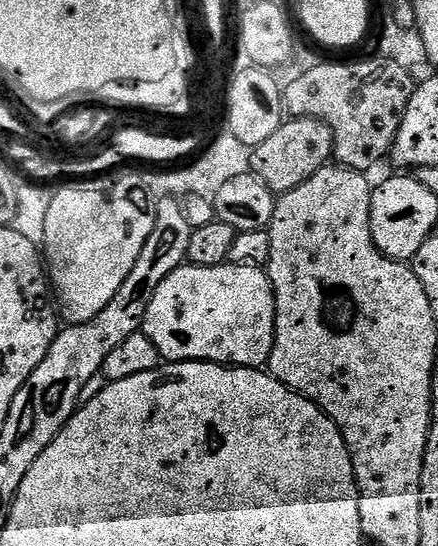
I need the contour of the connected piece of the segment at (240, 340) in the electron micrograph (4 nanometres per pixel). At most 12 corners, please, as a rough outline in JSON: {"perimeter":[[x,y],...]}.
{"perimeter":[[184,263],[141,331],[167,363],[263,369],[275,292],[257,266]]}

